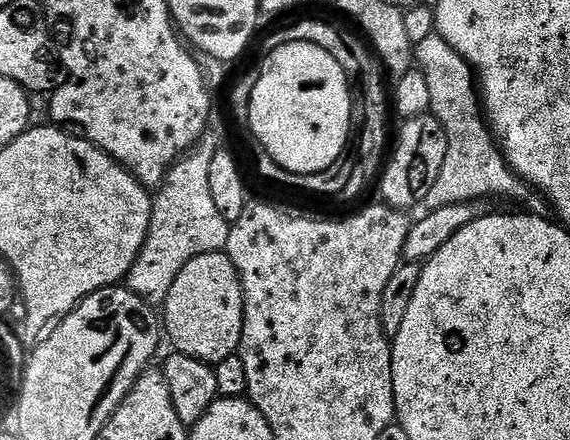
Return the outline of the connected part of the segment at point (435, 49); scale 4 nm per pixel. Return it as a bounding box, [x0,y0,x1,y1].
[414,32,532,210]

